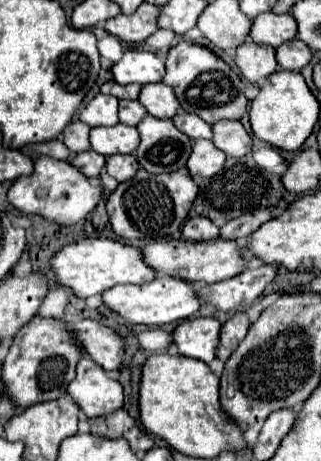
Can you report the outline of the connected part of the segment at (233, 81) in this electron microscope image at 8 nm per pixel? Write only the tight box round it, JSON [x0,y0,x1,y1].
[164,41,248,125]

